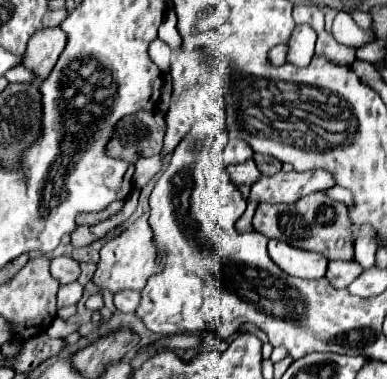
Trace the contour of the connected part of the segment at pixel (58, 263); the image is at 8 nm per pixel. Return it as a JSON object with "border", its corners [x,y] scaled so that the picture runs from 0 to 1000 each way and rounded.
{"border":[[[147,678],[147,683],[132,683],[132,726],[137,736],[152,741],[152,752],[168,752],[168,747],[199,741],[199,731],[209,726],[209,710],[194,683]]]}

